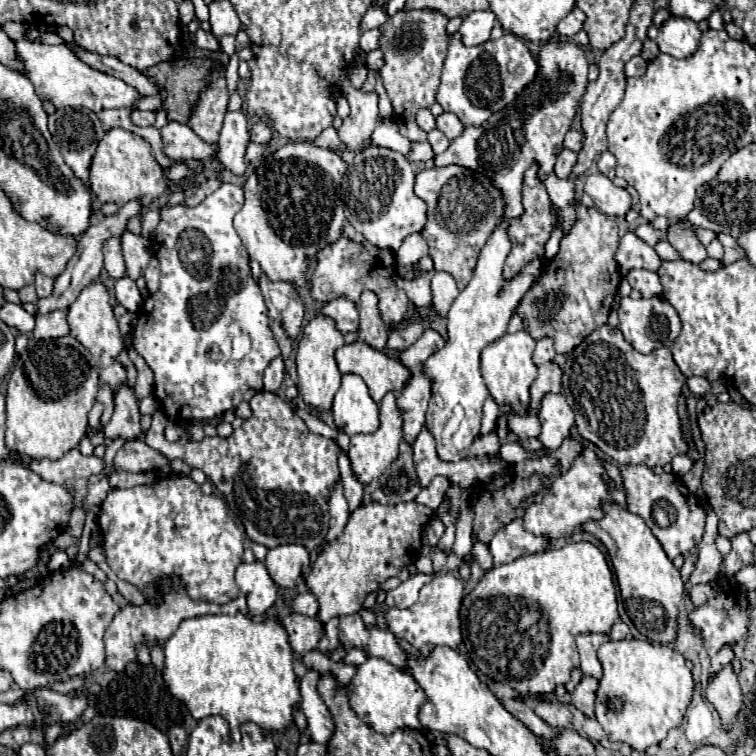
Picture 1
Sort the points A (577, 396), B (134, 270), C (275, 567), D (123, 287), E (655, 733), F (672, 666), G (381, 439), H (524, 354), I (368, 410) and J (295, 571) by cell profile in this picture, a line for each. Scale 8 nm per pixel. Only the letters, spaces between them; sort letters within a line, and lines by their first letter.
A
B
C J
D
E F
G
H
I

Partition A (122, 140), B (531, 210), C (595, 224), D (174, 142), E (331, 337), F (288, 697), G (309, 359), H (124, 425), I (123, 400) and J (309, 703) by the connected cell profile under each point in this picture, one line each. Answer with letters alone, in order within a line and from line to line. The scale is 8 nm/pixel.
A
B
C
D
E G
F
H I
J

